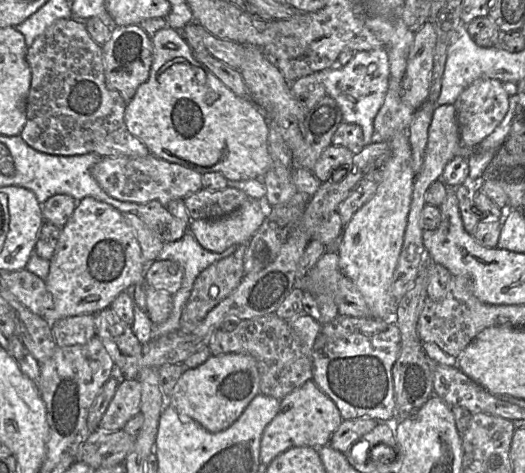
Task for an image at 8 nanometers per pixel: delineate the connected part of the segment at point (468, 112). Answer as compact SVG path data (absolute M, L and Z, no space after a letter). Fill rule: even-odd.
M481 78L470 84L454 103L462 145L475 148L500 124L509 107L509 95L498 79Z

